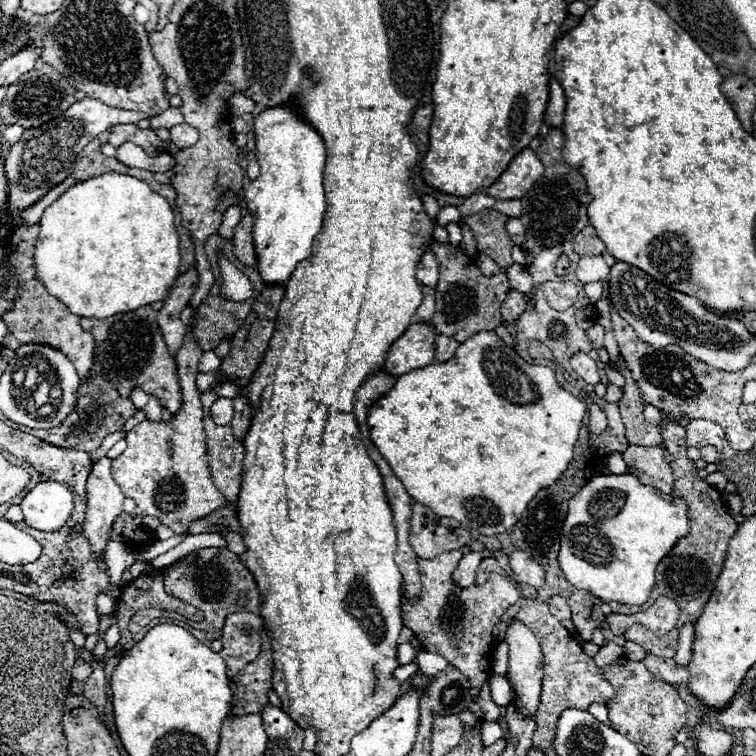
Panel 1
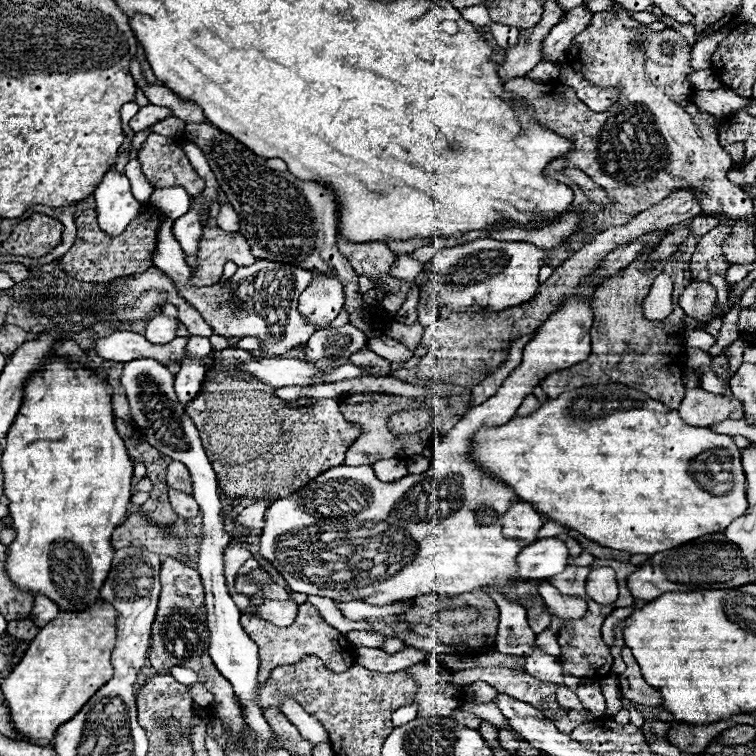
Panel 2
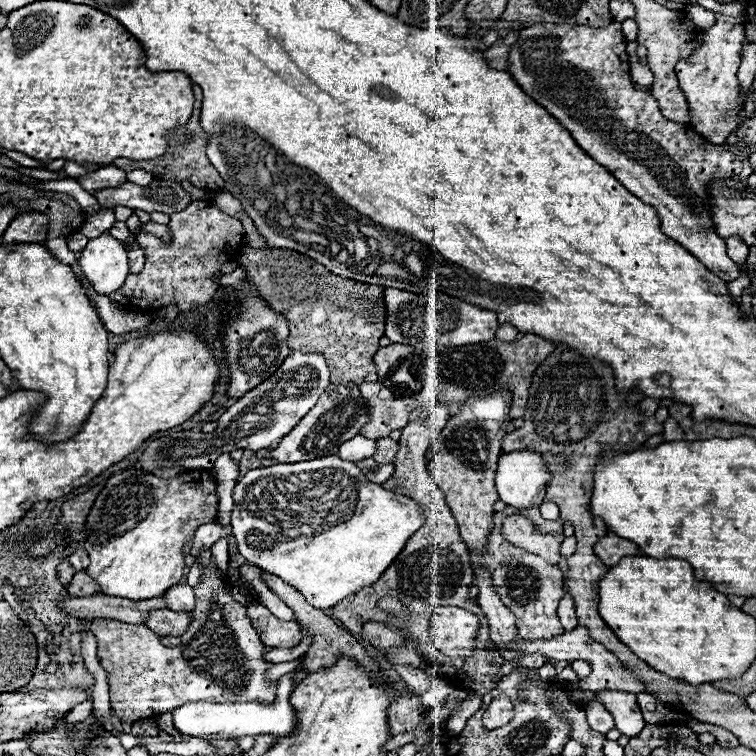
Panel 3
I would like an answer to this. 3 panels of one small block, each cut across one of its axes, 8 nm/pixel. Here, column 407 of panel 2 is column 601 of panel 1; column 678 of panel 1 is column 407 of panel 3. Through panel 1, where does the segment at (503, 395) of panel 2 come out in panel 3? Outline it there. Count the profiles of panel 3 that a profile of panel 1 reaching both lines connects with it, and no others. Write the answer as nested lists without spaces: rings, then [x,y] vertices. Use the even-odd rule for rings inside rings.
[[[326,456],[308,462],[274,464],[250,470],[234,488],[230,524],[240,554],[252,566],[282,578],[314,608],[326,610],[366,584],[374,584],[374,580],[378,580],[378,576],[394,562],[406,540],[422,526],[422,514],[414,500],[370,482],[354,462]]]

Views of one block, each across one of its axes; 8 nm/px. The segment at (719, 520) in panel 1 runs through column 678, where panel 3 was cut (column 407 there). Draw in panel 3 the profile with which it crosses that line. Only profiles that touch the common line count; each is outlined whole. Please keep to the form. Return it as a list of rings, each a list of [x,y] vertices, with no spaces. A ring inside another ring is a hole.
[[[424,404],[422,406],[428,414],[428,420],[424,422],[410,422],[402,428],[402,438],[400,438],[400,450],[394,458],[394,472],[392,476],[382,484],[384,490],[402,494],[412,498],[414,502],[418,502],[424,510],[424,526],[414,532],[406,546],[402,548],[402,552],[398,554],[398,558],[390,564],[390,568],[370,586],[364,586],[360,592],[346,596],[346,600],[342,600],[340,604],[336,604],[332,608],[334,616],[354,634],[360,634],[362,624],[376,620],[376,622],[392,622],[398,620],[402,622],[400,628],[406,628],[406,632],[410,634],[410,638],[418,640],[418,650],[426,654],[426,658],[434,664],[446,664],[456,668],[460,674],[464,674],[466,678],[474,680],[474,682],[482,682],[484,690],[472,690],[478,696],[488,694],[490,690],[496,688],[498,680],[496,674],[504,664],[504,658],[498,652],[488,652],[488,648],[492,646],[490,642],[490,628],[488,628],[488,620],[484,616],[484,612],[480,610],[478,602],[470,598],[470,584],[472,584],[472,566],[470,566],[470,558],[468,558],[468,548],[460,538],[458,532],[458,524],[450,512],[450,508],[444,502],[444,494],[438,488],[438,484],[434,484],[434,478],[426,472],[426,450],[430,446],[430,442],[434,440],[434,436],[446,426],[448,422],[448,408],[446,404]],[[384,596],[394,596],[398,598],[404,606],[408,606],[410,616],[408,618],[396,618],[388,612],[384,612],[382,608],[378,608],[378,600]],[[438,606],[460,606],[466,608],[468,612],[474,612],[480,620],[480,632],[478,632],[478,642],[482,642],[482,648],[478,648],[478,654],[474,654],[472,658],[450,658],[444,656],[442,652],[438,652],[438,648],[434,648],[430,634],[428,634],[428,622],[430,616],[434,612],[434,608]]]

